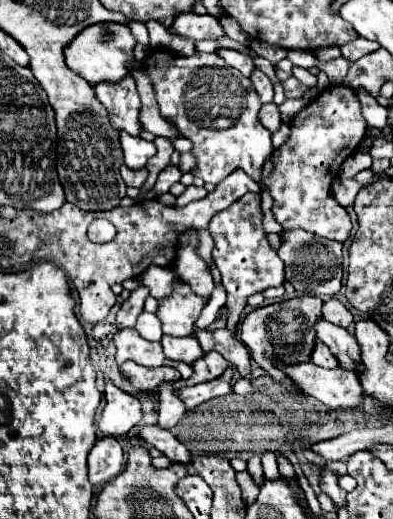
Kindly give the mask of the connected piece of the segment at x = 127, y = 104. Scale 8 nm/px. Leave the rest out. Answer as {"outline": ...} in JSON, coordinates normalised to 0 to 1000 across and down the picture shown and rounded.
{"outline":[[[321,146],[300,162],[254,158],[239,166],[239,173],[244,173],[244,189],[275,212],[280,235],[295,250],[321,250],[331,262],[361,258],[361,239],[351,231],[356,185],[346,177],[346,162],[336,146]]]}

